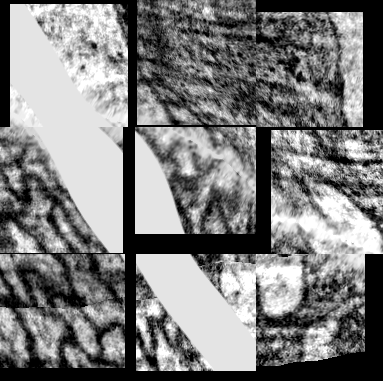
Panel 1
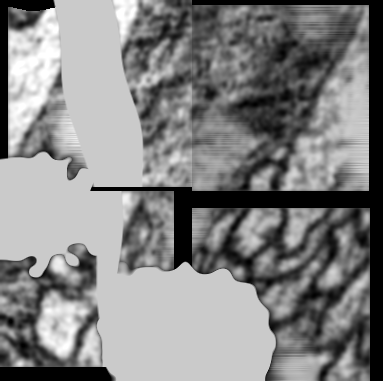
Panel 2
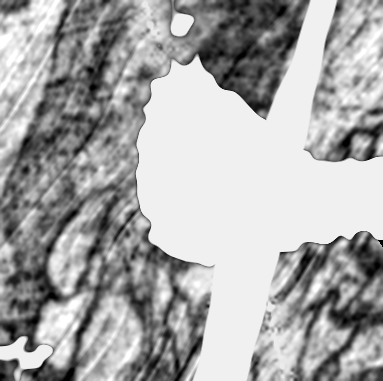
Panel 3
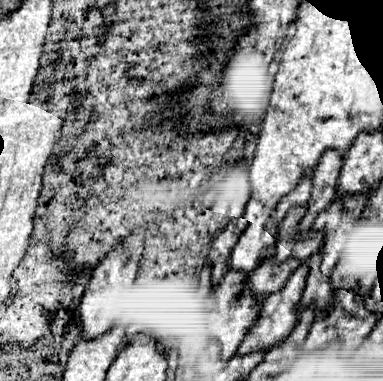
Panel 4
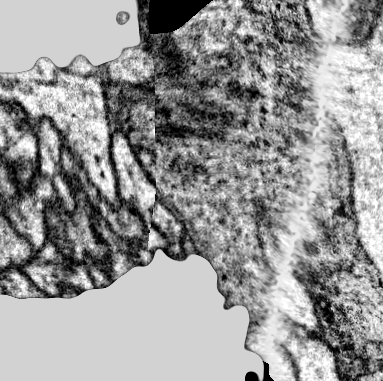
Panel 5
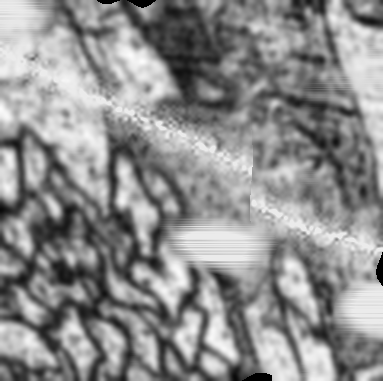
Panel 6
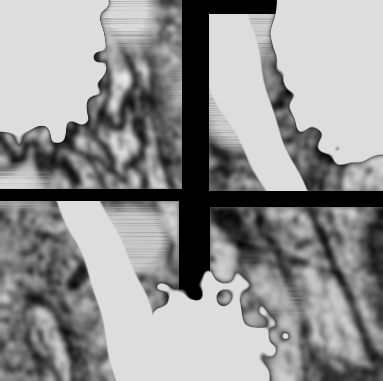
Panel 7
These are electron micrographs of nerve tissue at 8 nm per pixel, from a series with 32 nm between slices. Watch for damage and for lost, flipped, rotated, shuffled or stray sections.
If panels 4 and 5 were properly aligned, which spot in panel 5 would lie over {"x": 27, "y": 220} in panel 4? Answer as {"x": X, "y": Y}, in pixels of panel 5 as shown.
{"x": 361, "y": 223}

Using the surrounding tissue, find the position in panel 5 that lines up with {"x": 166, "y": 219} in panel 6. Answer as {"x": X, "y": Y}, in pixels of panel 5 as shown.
{"x": 173, "y": 248}

